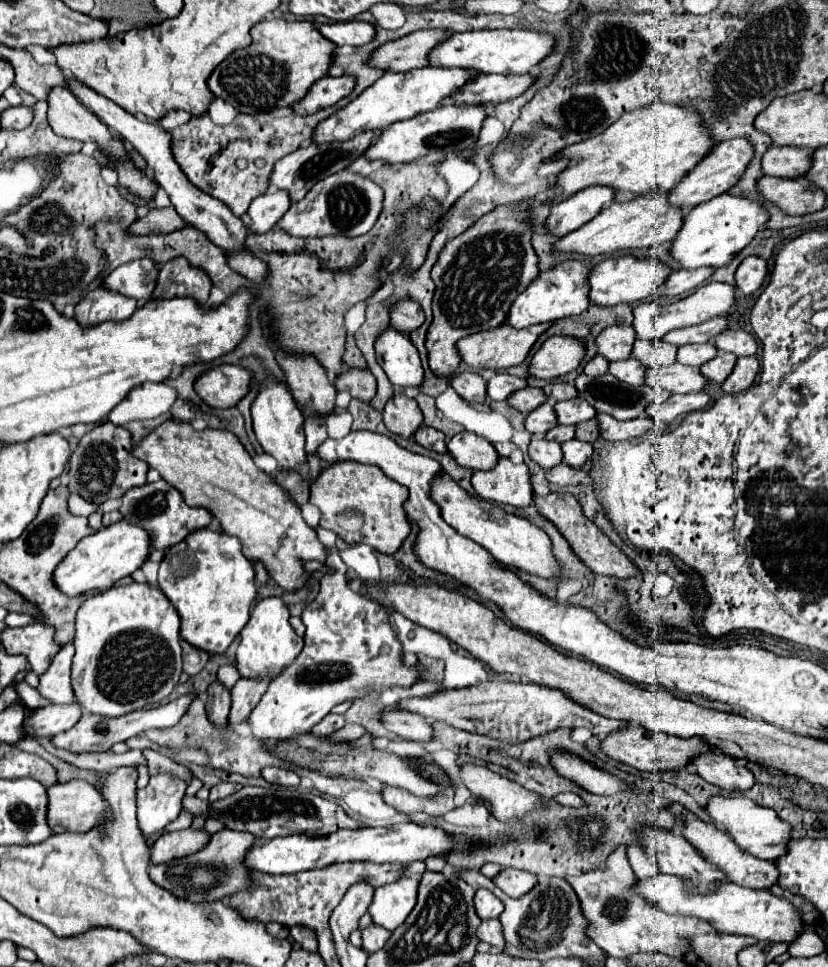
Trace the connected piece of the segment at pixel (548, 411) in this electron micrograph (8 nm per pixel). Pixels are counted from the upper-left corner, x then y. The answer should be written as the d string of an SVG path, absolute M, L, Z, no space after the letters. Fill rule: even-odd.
M545 401L537 409L533 409L525 419L525 429L533 435L545 435L545 431L553 429L557 425L557 417L553 415L553 405Z

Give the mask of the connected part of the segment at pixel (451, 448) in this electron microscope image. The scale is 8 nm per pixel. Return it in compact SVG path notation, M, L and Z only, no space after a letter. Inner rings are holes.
M461 431L447 443L449 455L455 459L457 465L469 467L469 469L489 469L493 463L497 463L497 451L487 439L481 439L475 433Z

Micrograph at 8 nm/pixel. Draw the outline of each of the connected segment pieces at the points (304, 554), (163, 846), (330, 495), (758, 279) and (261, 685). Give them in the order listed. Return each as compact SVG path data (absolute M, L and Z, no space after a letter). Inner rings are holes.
M173 419L161 423L157 429L153 429L145 439L131 449L131 455L137 459L143 459L151 469L157 469L161 477L181 491L185 497L185 503L205 507L209 509L215 519L219 521L221 529L239 539L243 545L243 555L251 561L261 561L269 575L287 591L295 591L301 585L307 583L309 575L301 571L303 561L325 561L325 545L317 539L317 529L309 527L299 507L293 503L293 499L269 477L265 475L251 459L251 455L239 445L235 435L229 435L229 431L217 431L217 429L203 429L197 431L189 423L177 423Z
M183 829L163 833L151 847L151 863L167 863L191 853L201 851L209 843L211 835L205 829Z
M337 461L311 485L311 503L321 511L319 527L335 531L345 543L367 543L379 553L393 555L407 535L411 523L403 509L407 489L389 479L377 465L363 465L357 461Z
M747 257L735 273L735 285L743 295L755 293L767 275L767 263L761 257Z
M241 677L235 683L235 687L231 689L231 713L229 713L231 725L245 723L245 715L249 715L253 703L257 703L257 699L261 699L261 695L267 691L267 685L269 685L269 677L261 677L261 679Z

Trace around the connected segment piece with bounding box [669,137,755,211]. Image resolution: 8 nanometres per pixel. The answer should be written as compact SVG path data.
M737 137L737 139L729 139L729 141L721 141L713 147L713 151L707 155L707 159L703 159L691 173L687 173L681 183L671 191L671 197L669 201L677 207L681 207L683 211L689 211L693 209L695 205L703 203L703 201L709 201L721 193L727 193L739 179L741 175L745 173L747 165L751 163L755 155L755 147L743 139L743 137Z

